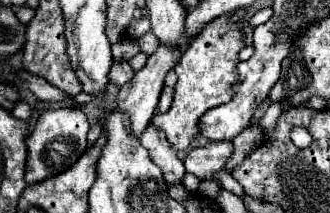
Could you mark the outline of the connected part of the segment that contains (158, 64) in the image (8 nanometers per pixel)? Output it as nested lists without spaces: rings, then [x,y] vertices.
[[[160,45],[146,61],[146,65],[134,73],[134,77],[124,83],[120,87],[120,93],[118,93],[118,101],[116,101],[116,109],[118,111],[126,111],[130,115],[130,123],[132,123],[132,131],[136,137],[140,137],[140,133],[146,129],[146,125],[150,123],[150,119],[154,117],[156,113],[156,107],[158,107],[158,99],[160,99],[160,93],[162,93],[162,87],[164,87],[164,79],[168,75],[168,71],[172,71],[176,67],[176,63],[180,61],[184,49],[180,47],[168,47],[168,45]]]

